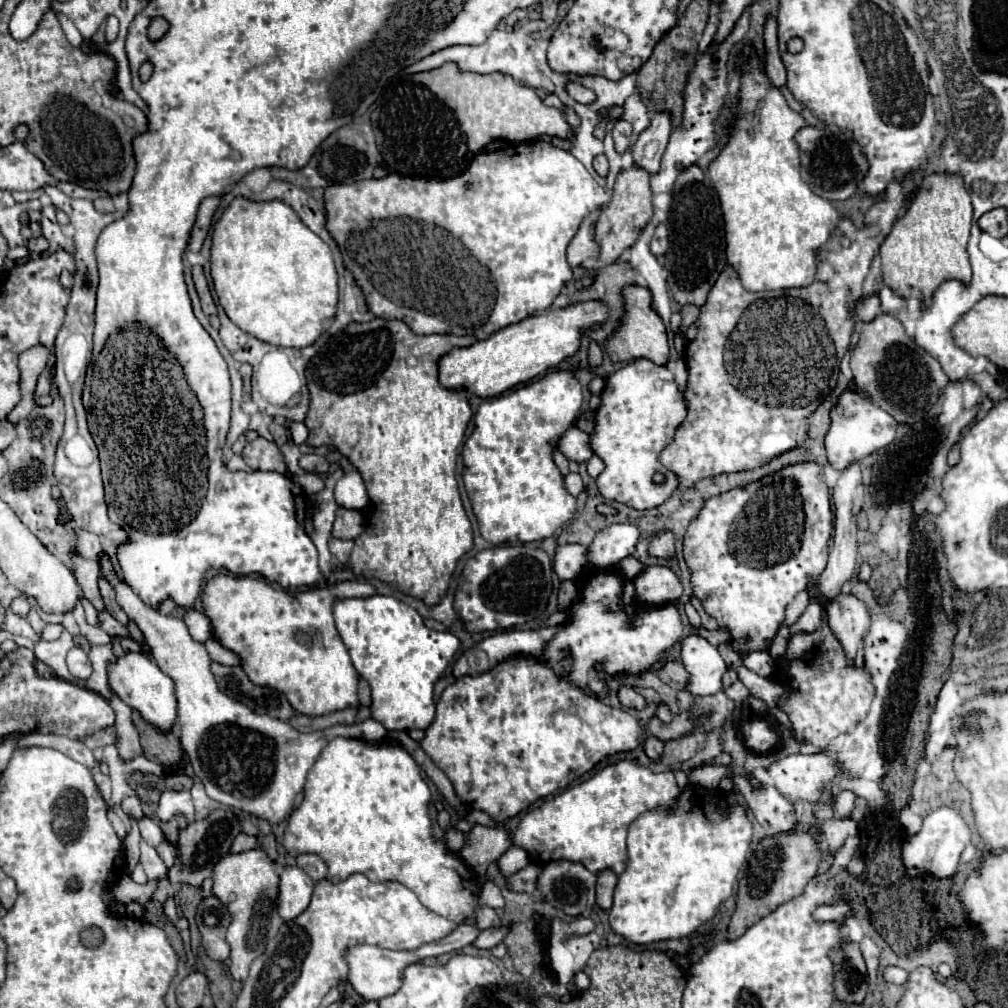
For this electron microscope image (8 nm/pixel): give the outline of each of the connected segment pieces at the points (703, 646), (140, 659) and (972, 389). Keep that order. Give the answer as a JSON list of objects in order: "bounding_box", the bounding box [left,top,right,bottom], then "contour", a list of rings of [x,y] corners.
[{"bounding_box":[682,636,726,696],"contour":[[[688,636],[682,640],[682,664],[690,672],[688,690],[694,696],[708,696],[722,690],[722,674],[726,662],[718,654],[716,646],[706,642],[702,636]]]},{"bounding_box":[108,652,176,730],"contour":[[[126,652],[120,658],[114,658],[108,664],[108,684],[110,690],[130,708],[136,708],[150,724],[156,724],[158,730],[170,730],[176,720],[176,696],[174,682],[168,678],[156,662],[146,658],[144,654]]]},{"bounding_box":[962,380,982,408],"contour":[[[964,380],[962,382],[962,390],[964,390],[964,408],[976,408],[982,400],[982,390],[976,382]]]}]

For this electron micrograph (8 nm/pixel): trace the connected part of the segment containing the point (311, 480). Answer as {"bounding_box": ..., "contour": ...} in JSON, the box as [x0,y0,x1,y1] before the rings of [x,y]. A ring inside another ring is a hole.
{"bounding_box":[292,474,324,496],"contour":[[[304,474],[304,476],[294,476],[292,478],[298,486],[302,486],[302,490],[308,494],[308,496],[314,496],[318,494],[322,488],[324,488],[324,480],[318,476],[318,474]]]}

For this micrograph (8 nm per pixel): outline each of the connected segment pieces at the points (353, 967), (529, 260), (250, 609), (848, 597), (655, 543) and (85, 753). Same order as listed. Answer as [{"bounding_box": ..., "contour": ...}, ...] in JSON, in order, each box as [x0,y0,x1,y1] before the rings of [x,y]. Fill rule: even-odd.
[{"bounding_box":[346,924,478,1000],"contour":[[[460,924],[450,936],[442,938],[442,940],[436,940],[436,942],[430,942],[430,944],[424,944],[416,950],[410,950],[410,952],[392,952],[392,950],[384,950],[384,948],[378,948],[378,946],[354,946],[348,954],[346,954],[346,962],[350,966],[350,974],[348,974],[348,980],[352,984],[352,988],[364,998],[364,1000],[382,1000],[386,996],[392,996],[394,992],[398,992],[398,988],[402,986],[402,972],[406,970],[406,964],[418,964],[422,962],[424,958],[432,958],[432,956],[440,956],[444,952],[454,952],[454,950],[460,950],[468,944],[472,944],[478,936],[478,928],[474,926],[468,926],[468,924]]]},{"bounding_box":[324,140,608,340],"contour":[[[542,140],[482,152],[464,174],[450,180],[422,180],[390,174],[382,180],[372,178],[360,180],[358,184],[334,184],[324,190],[326,230],[338,240],[346,270],[354,268],[356,284],[362,288],[368,310],[374,316],[402,320],[420,336],[450,332],[458,336],[474,334],[478,340],[552,306],[562,284],[570,282],[574,276],[566,260],[570,240],[576,236],[580,222],[592,210],[608,202],[608,192],[570,152]],[[342,248],[350,258],[344,256]],[[498,306],[500,318],[492,318]]]},{"bounding_box":[202,574,376,716],"contour":[[[218,574],[210,578],[202,588],[204,614],[212,622],[212,638],[224,648],[240,656],[240,666],[248,678],[258,686],[270,686],[284,692],[298,714],[322,716],[342,708],[358,706],[358,672],[352,666],[348,648],[344,646],[336,626],[334,626],[334,602],[338,598],[366,598],[374,596],[376,588],[368,582],[334,582],[326,588],[310,588],[298,594],[288,594],[286,590],[274,590],[262,578],[252,576],[232,576]]]},{"bounding_box":[826,592,870,662],"contour":[[[840,592],[838,600],[834,600],[834,604],[830,604],[830,608],[826,610],[830,628],[842,642],[848,660],[860,662],[860,642],[870,624],[864,602],[854,594]]]},{"bounding_box":[650,532,674,558],"contour":[[[670,532],[658,534],[658,536],[650,542],[650,554],[656,556],[656,558],[674,556],[674,536],[672,536]]]},{"bounding_box":[18,734,98,770],"contour":[[[28,734],[18,742],[18,746],[48,746],[48,748],[56,748],[56,750],[64,752],[66,756],[70,756],[72,760],[84,764],[88,770],[94,770],[94,766],[98,764],[90,748],[86,748],[80,740],[72,740],[72,738],[66,738],[66,736]]]}]

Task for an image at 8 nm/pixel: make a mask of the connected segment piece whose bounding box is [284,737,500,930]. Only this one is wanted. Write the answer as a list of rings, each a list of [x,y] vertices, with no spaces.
[[[337,737],[323,748],[318,760],[310,768],[304,786],[304,800],[292,812],[286,832],[284,832],[284,848],[290,856],[300,856],[304,852],[312,852],[322,856],[328,864],[328,880],[342,882],[350,874],[364,874],[372,882],[400,882],[422,900],[426,908],[432,912],[462,922],[464,918],[478,918],[478,928],[500,926],[500,918],[494,908],[482,908],[478,904],[478,896],[474,888],[474,872],[448,848],[444,842],[436,842],[432,838],[432,824],[428,816],[428,800],[430,790],[424,778],[420,776],[418,764],[412,756],[398,746],[396,742],[385,739],[369,743],[357,738]]]

